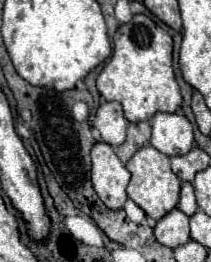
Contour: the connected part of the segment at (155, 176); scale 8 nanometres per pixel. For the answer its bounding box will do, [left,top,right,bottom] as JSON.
[126,146,182,220]

